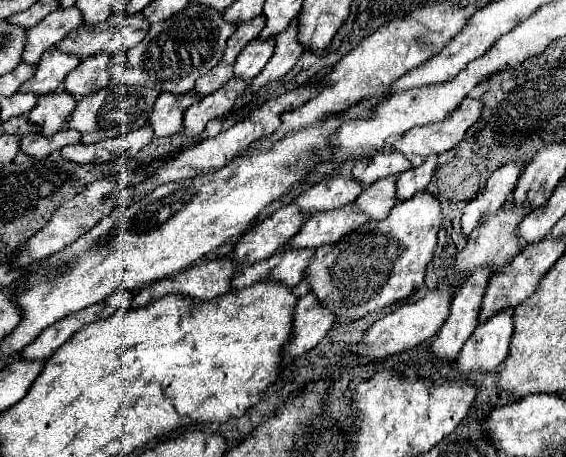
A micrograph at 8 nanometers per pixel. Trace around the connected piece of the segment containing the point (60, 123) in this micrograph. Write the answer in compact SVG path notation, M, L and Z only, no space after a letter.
M52 92L38 98L38 104L32 112L28 112L28 120L42 126L44 136L52 136L60 128L64 128L68 116L76 108L76 98L68 92Z

